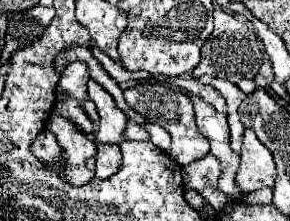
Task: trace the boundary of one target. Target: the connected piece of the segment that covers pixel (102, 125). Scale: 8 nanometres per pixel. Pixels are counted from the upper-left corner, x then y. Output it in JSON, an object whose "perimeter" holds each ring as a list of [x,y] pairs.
{"perimeter":[[[92,79],[88,81],[88,97],[96,103],[100,115],[100,123],[98,123],[98,131],[94,133],[94,139],[98,143],[120,143],[128,117],[116,107],[112,95]]]}

